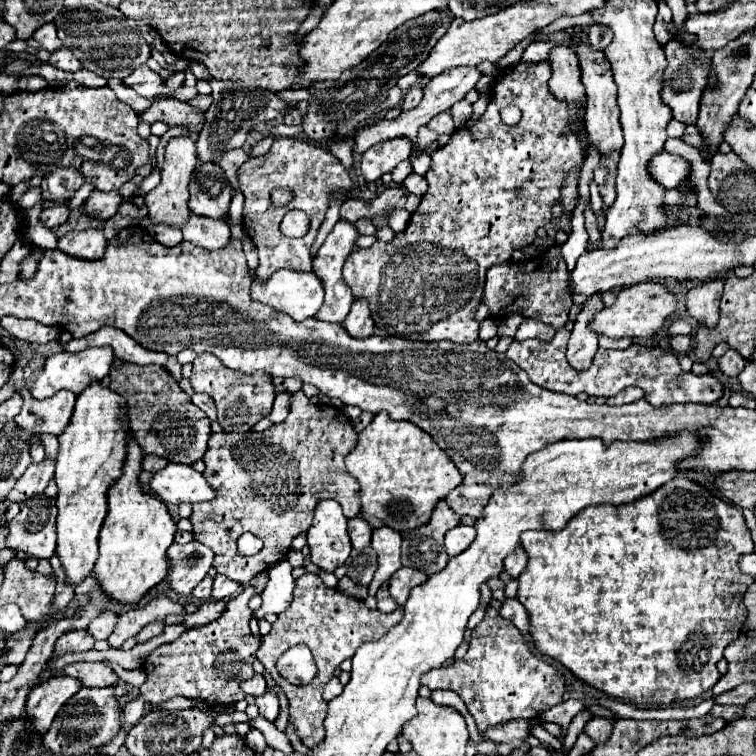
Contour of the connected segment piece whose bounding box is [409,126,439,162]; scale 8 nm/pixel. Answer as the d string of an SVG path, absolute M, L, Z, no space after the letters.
M422 126L418 131L417 136L417 146L413 147L411 156L409 158L410 162L414 160L417 156L417 152L423 150L429 143L438 139L438 134L430 130L427 126Z

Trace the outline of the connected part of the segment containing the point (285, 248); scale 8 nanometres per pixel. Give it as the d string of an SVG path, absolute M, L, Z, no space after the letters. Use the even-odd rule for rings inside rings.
M275 138L269 152L257 158L247 160L237 170L241 192L245 194L243 206L243 230L249 234L259 252L259 268L255 272L257 278L269 278L273 272L281 268L311 272L311 254L309 248L317 236L317 230L325 218L329 208L329 200L335 192L341 192L347 200L351 196L353 180L345 166L327 150L307 144L297 138ZM273 188L291 188L293 200L285 208L275 208L271 202ZM289 210L303 210L311 218L311 228L303 238L287 238L281 234L279 224Z

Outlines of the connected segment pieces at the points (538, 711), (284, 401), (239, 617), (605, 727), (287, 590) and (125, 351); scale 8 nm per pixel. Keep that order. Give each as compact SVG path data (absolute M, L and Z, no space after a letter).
M487 606L485 618L473 628L469 652L449 668L437 668L423 674L421 684L429 690L443 688L457 692L479 730L513 718L537 718L551 706L561 704L565 692L563 676L543 658L535 656L521 632L501 618L493 606Z
M279 392L279 394L277 394L275 404L273 404L273 410L271 410L271 414L267 416L271 422L279 424L279 422L283 422L283 420L287 418L287 414L289 414L289 406L291 406L289 396L291 396L289 392Z
M247 586L237 598L227 602L227 610L223 612L221 618L205 626L189 628L175 642L155 648L143 662L147 682L139 688L140 697L124 706L123 721L135 726L143 717L145 702L159 706L161 702L173 696L203 700L209 706L227 706L243 700L245 694L243 690L239 690L239 682L251 676L253 672L251 664L261 644L261 638L253 636L249 630L251 608L247 606L247 602L253 594L255 590Z
M595 716L591 722L585 724L585 734L589 734L597 744L603 744L609 740L611 732L613 732L613 724L607 718L599 718Z
M279 560L269 568L269 582L261 594L263 604L252 613L252 617L260 620L267 612L283 612L291 604L291 592L295 586L295 578L291 576L291 564L287 560Z
M103 326L101 330L97 330L95 334L89 334L89 336L83 336L83 338L75 338L75 340L69 340L63 344L63 350L65 352L81 352L89 346L111 346L113 348L113 354L125 362L131 362L131 364L159 364L159 366L165 366L167 362L167 354L163 352L149 352L147 348L139 346L133 338L129 338L123 330L117 330L117 328L109 328L109 326Z

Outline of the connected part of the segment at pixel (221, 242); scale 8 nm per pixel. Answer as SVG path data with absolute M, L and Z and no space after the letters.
M191 216L187 226L183 228L183 236L187 242L193 242L199 248L219 250L229 242L229 224L223 220Z

